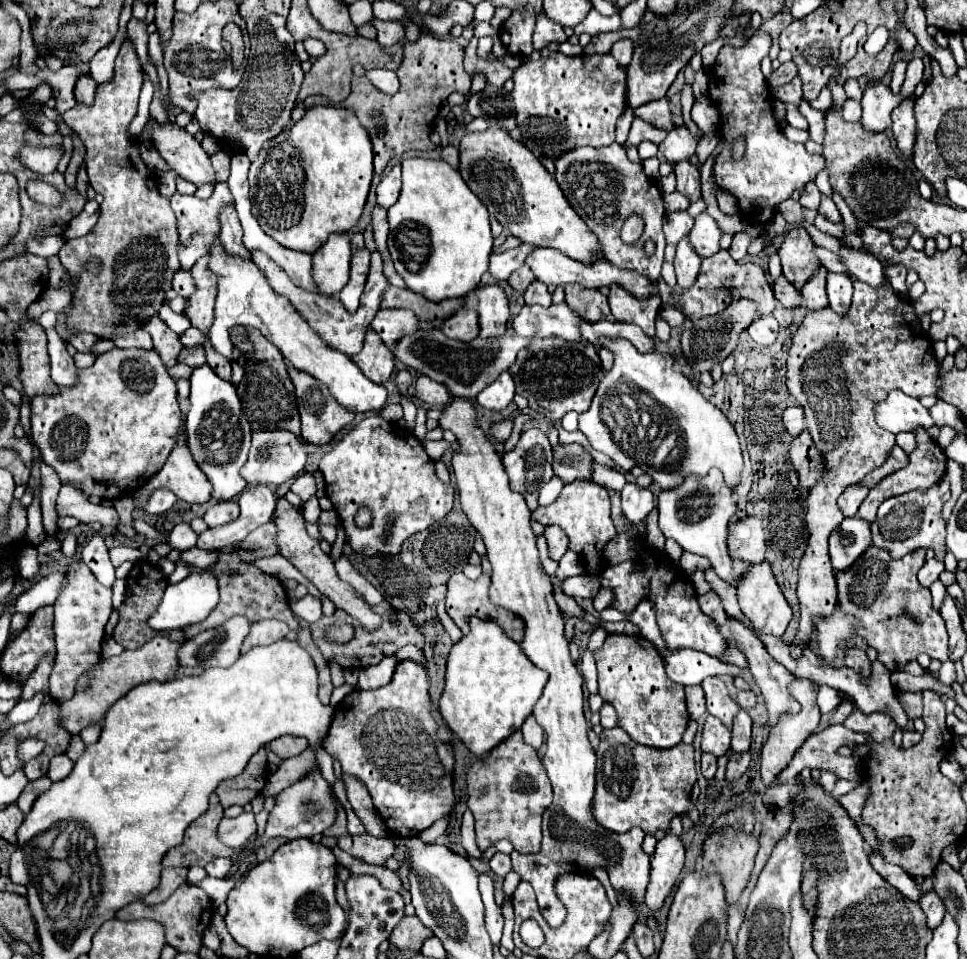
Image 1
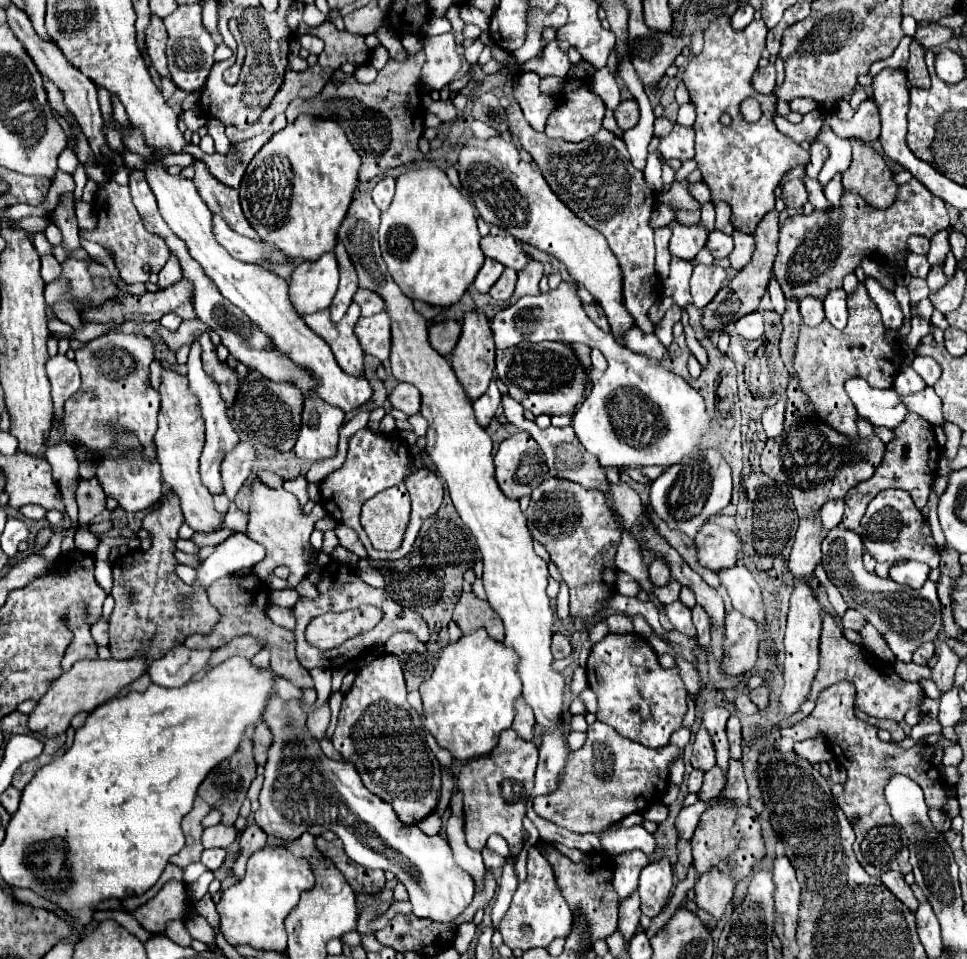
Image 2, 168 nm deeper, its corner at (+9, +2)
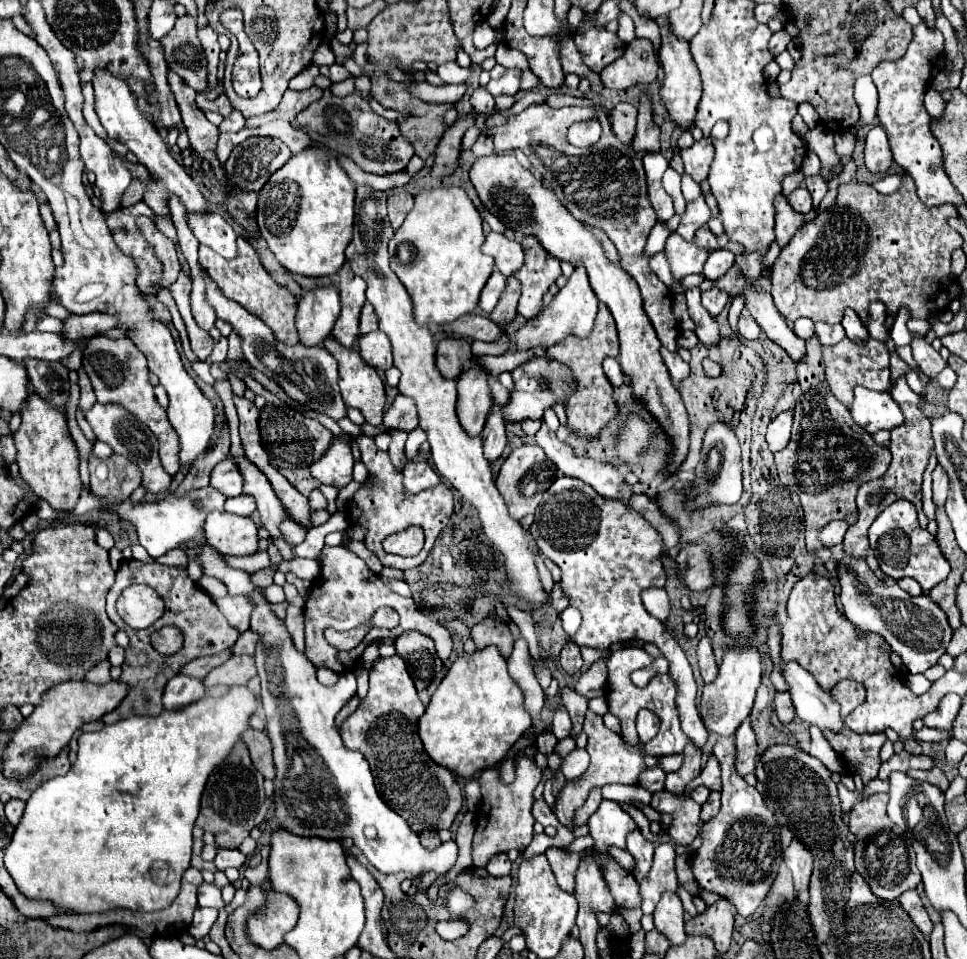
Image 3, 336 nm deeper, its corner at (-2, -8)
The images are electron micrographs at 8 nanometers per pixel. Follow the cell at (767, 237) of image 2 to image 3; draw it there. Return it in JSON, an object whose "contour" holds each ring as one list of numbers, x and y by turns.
{"contour":[[779,194,779,198,775,198,775,238,781,250,789,244,791,236,801,228,801,224,803,224,803,214,795,212,789,206,787,198]]}

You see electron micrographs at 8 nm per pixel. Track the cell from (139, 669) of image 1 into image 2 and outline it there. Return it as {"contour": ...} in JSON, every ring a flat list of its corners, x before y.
{"contour":[[136,656,132,660,80,660,72,666,72,670,60,674,46,690,46,694,38,700,34,710,28,714,28,728,46,738,62,734,68,730,72,716,78,712,92,712,100,704,114,698,122,688,132,684,146,672,146,660]]}

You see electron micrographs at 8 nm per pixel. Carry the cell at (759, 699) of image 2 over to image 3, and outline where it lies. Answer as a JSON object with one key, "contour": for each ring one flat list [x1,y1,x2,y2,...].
{"contour":[[777,692,777,694,775,694,773,708,775,708,775,714,777,714,777,718,779,718,781,724,791,722,793,716,795,716,795,708,791,706,791,698,789,698,787,692]]}

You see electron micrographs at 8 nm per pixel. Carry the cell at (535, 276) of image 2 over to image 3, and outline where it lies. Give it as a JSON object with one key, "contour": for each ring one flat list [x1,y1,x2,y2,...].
{"contour":[[527,236,521,242,525,252,525,266,523,270,517,270,513,276,521,282,521,298,517,312,529,320,543,308,543,294,549,290,549,284,557,280,561,274,559,260,549,256,535,238]]}

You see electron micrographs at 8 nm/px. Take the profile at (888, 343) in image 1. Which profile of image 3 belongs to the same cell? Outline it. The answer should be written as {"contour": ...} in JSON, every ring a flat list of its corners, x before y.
{"contour":[[869,338,863,344,855,344,851,340,841,340,839,344,833,346,823,346,823,364,825,364,825,382,833,396,851,408,853,404,853,388,857,384,875,391,888,391,891,386,889,378,889,356,891,352,887,350,885,342]]}

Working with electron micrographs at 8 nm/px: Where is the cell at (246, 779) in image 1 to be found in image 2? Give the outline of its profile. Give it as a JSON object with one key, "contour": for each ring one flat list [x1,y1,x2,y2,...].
{"contour":[[244,736,244,740,240,740,240,748,238,752,232,754,232,758,222,760,216,768,212,768,212,772,204,778,204,782,198,788,198,796,202,800,208,802,210,808,216,808,222,812,222,820,220,824,226,826,234,826,236,818,238,818,238,810,242,806,242,802,246,800,246,792,250,788,250,782,256,778,256,762,252,758,252,740,248,736]]}

